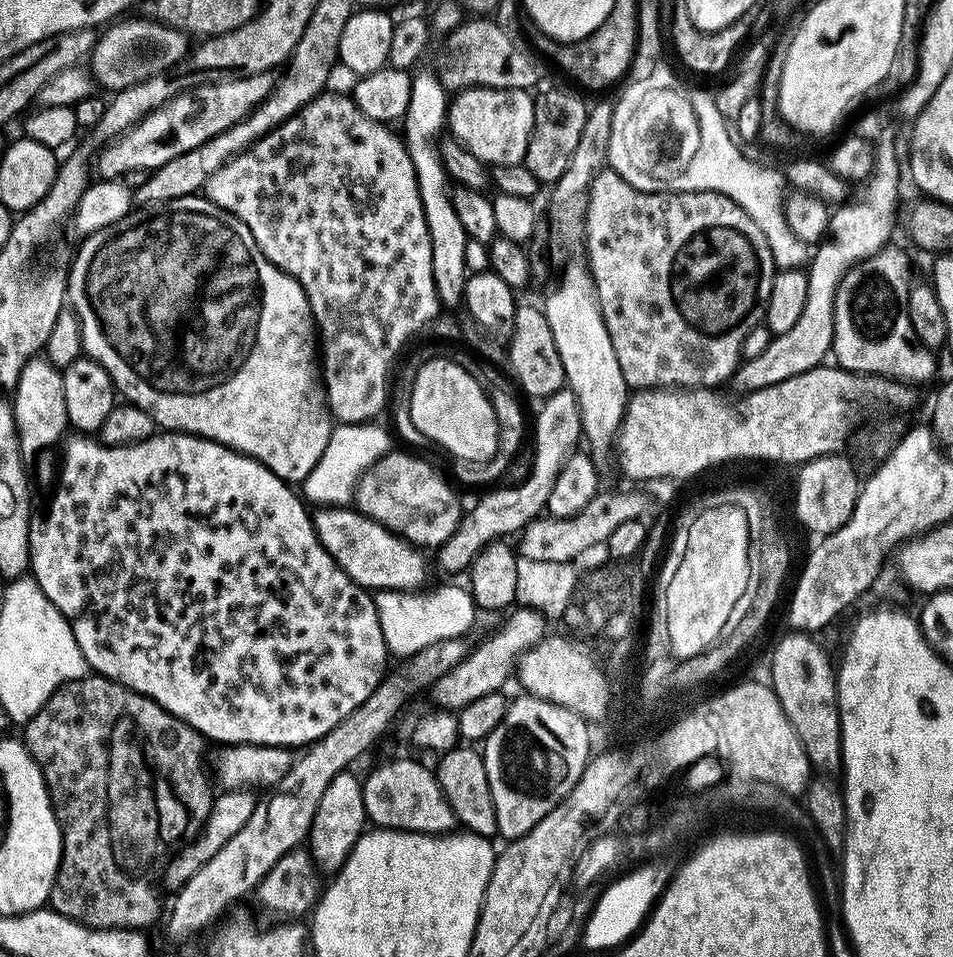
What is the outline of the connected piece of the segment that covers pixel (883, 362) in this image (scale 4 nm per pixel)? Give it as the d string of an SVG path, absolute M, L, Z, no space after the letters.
M887 246L849 269L840 279L833 302L834 338L831 355L835 363L848 372L863 372L869 376L887 376L905 384L921 386L936 372L933 349L927 348L914 334L908 313L908 290L913 283L908 256L900 248Z

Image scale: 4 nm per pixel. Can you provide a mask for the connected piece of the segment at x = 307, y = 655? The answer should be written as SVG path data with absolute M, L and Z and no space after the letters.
M169 431L167 434L153 434L150 438L140 440L137 444L119 444L118 446L101 444L99 439L88 434L72 434L67 437L64 446L64 461L58 464L56 493L53 494L52 501L48 504L48 513L37 511L30 518L30 558L32 559L30 575L33 580L38 582L42 594L46 594L46 598L50 598L50 602L54 602L56 609L68 620L68 625L72 627L74 638L86 658L89 669L95 675L105 676L138 694L149 696L151 700L158 702L158 706L162 706L167 712L174 714L194 730L198 730L205 741L217 740L215 743L220 746L225 744L257 744L258 746L299 749L301 746L312 744L316 740L321 740L326 734L330 734L330 730L334 730L334 726L338 726L338 722L342 722L342 718L346 718L346 714L354 714L354 710L358 706L362 706L362 702L366 702L366 698L370 698L370 694L374 694L374 690L386 675L386 669L389 667L389 665L387 666L388 660L390 661L388 647L382 638L382 626L378 622L375 599L360 585L355 584L337 566L334 558L330 558L330 554L322 546L322 542L318 542L309 509L304 509L306 507L305 501L297 493L296 497L288 489L291 487L285 481L278 479L265 464L252 459L251 456L245 456L242 452L236 452L225 444L218 444L214 440L206 440L202 436L181 434L174 431Z

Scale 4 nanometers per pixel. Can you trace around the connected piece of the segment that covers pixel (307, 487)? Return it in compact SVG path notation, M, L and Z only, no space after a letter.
M337 423L330 434L330 442L326 450L322 450L322 458L318 458L318 466L310 470L310 474L302 482L302 496L305 501L316 506L344 506L355 497L356 483L360 476L375 460L385 456L390 450L388 432L379 428L379 423L363 424Z

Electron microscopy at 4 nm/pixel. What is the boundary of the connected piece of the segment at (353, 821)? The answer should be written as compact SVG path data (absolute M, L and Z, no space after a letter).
M346 770L338 774L338 778L334 778L334 782L326 786L322 799L318 801L318 810L314 810L314 822L308 831L306 848L312 853L316 870L321 874L335 874L340 871L350 850L354 850L358 838L364 835L369 823L364 786L361 777L356 777L354 773L355 771Z

